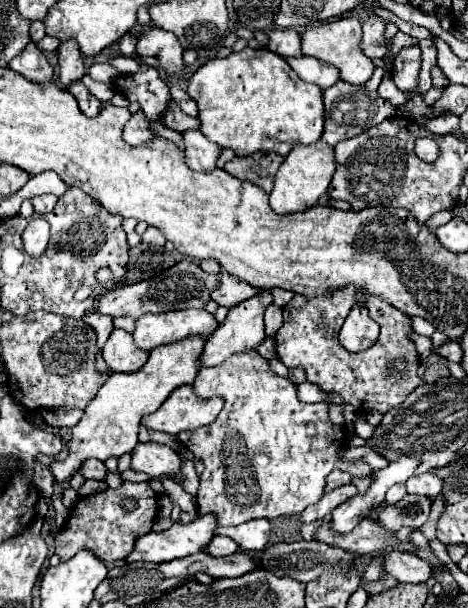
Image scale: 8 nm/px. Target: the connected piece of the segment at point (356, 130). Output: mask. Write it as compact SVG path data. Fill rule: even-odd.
M338 81L332 87L324 89L322 95L324 95L324 111L326 111L322 139L332 147L344 139L360 135L362 131L382 123L384 119L388 119L390 115L396 113L396 109L388 101L382 101L382 97L378 97L378 93L368 91L364 85L350 85L350 83Z

